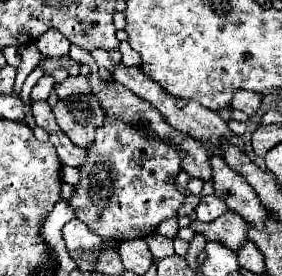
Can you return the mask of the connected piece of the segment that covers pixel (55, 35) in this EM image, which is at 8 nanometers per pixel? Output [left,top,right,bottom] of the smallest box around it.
[36,28,70,58]

